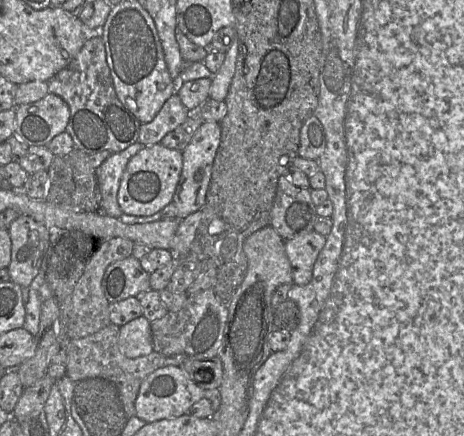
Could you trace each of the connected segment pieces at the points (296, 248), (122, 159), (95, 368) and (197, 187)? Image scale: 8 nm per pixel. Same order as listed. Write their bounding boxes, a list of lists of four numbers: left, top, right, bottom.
[[285,231,326,285],[95,142,144,218],[66,323,166,418],[173,121,221,219]]

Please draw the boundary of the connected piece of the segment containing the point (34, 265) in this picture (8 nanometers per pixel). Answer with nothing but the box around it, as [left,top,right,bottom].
[7,215,50,287]

